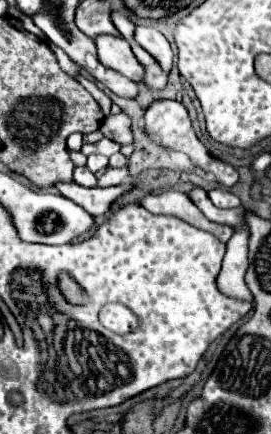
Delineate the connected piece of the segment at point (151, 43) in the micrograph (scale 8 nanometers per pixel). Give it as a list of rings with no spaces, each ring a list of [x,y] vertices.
[[[137,25],[133,37],[135,37],[135,41],[137,41],[149,55],[153,55],[153,57],[161,63],[161,67],[163,67],[165,71],[171,69],[171,63],[173,63],[171,45],[169,45],[169,41],[167,41],[157,29]]]

